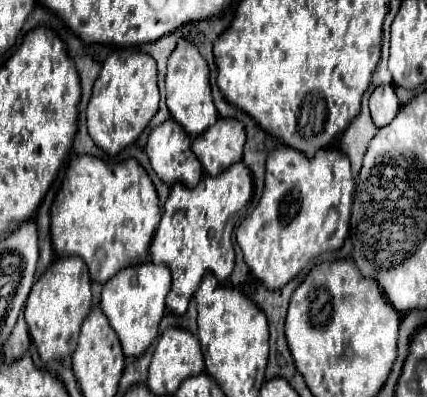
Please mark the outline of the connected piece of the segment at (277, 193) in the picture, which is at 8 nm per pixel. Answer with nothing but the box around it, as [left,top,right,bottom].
[236,146,354,290]

